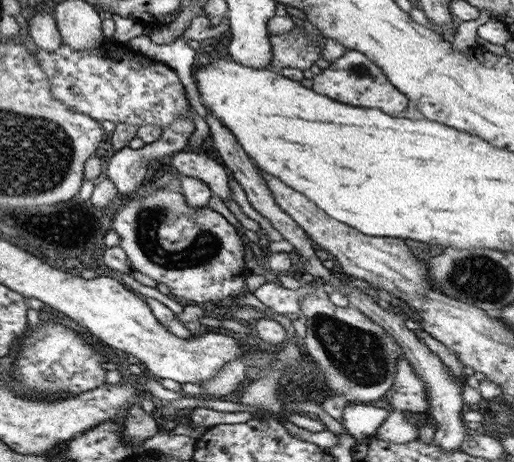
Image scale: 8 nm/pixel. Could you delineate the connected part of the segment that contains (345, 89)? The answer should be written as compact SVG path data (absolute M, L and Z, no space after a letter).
M347 50L344 55L332 60L324 69L314 69L312 82L311 91L318 95L334 99L344 105L379 109L392 117L401 115L402 110L409 103L408 98L399 93L386 77L383 77L378 65L374 65L365 55L354 50Z

